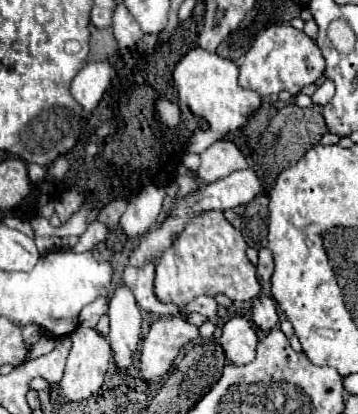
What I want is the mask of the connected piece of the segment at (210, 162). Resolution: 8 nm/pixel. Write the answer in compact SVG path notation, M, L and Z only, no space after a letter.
M230 140L214 142L206 152L200 154L202 162L198 168L198 176L204 182L216 182L230 176L236 170L248 168L246 158L242 156L240 148Z

